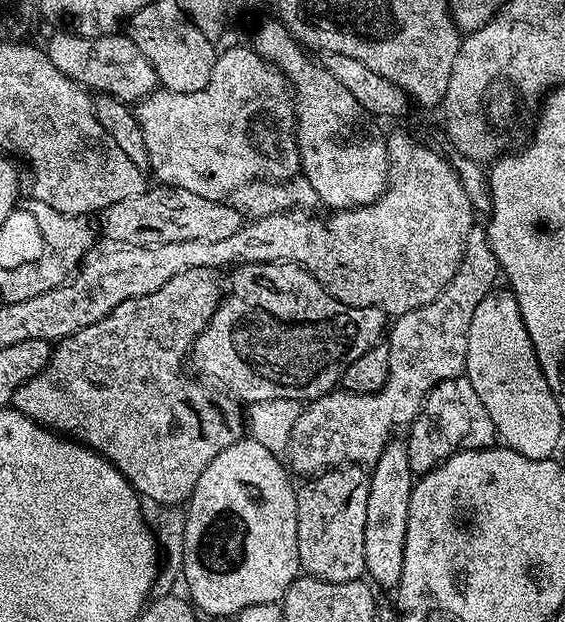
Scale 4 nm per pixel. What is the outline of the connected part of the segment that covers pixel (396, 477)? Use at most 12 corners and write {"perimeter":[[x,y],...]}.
{"perimeter":[[392,438],[373,465],[365,509],[365,575],[401,581],[409,453]]}

